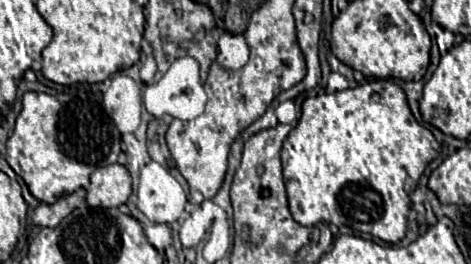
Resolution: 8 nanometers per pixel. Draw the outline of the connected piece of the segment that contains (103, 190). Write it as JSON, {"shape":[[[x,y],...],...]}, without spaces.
{"shape":[[[110,164],[96,168],[90,174],[90,188],[88,188],[88,204],[92,208],[114,208],[126,204],[132,192],[132,180],[128,170],[122,164]]]}

